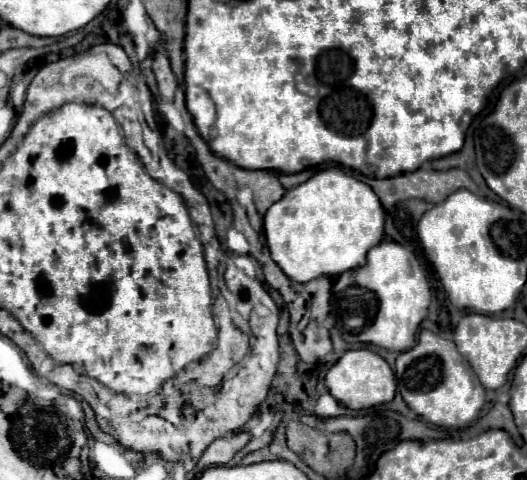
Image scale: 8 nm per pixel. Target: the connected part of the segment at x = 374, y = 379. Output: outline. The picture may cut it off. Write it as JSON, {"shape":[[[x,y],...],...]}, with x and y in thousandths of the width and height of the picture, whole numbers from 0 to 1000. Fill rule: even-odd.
{"shape":[[[660,729],[619,779],[619,808],[645,842],[668,854],[687,854],[702,846],[717,846],[729,838],[744,838],[751,817],[751,788],[736,754],[706,729]]]}

